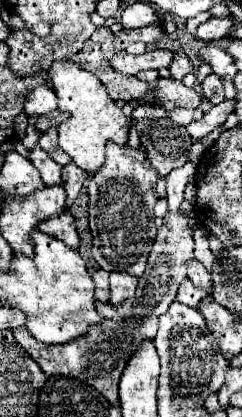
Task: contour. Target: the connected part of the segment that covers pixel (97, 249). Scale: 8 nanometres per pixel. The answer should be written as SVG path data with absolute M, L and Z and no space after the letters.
M107 143L107 159L89 181L89 229L93 235L93 259L105 271L143 275L157 227L153 205L157 203L155 183L159 175L147 159L143 145L131 149L127 143Z

